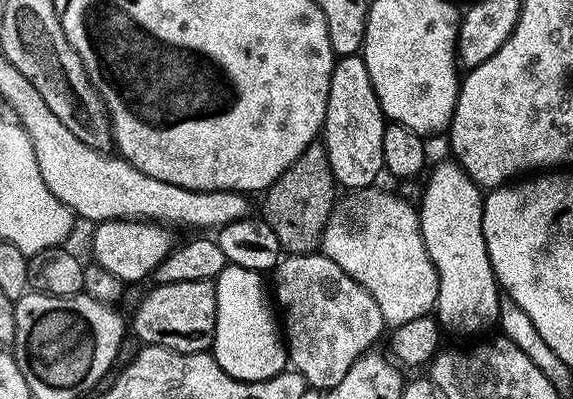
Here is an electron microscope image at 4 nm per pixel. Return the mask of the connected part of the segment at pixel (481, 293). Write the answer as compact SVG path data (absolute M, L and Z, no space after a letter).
M446 159L430 167L431 174L419 201L419 221L426 253L438 272L436 320L446 331L473 334L498 323L501 289L485 246L484 193L459 164Z

